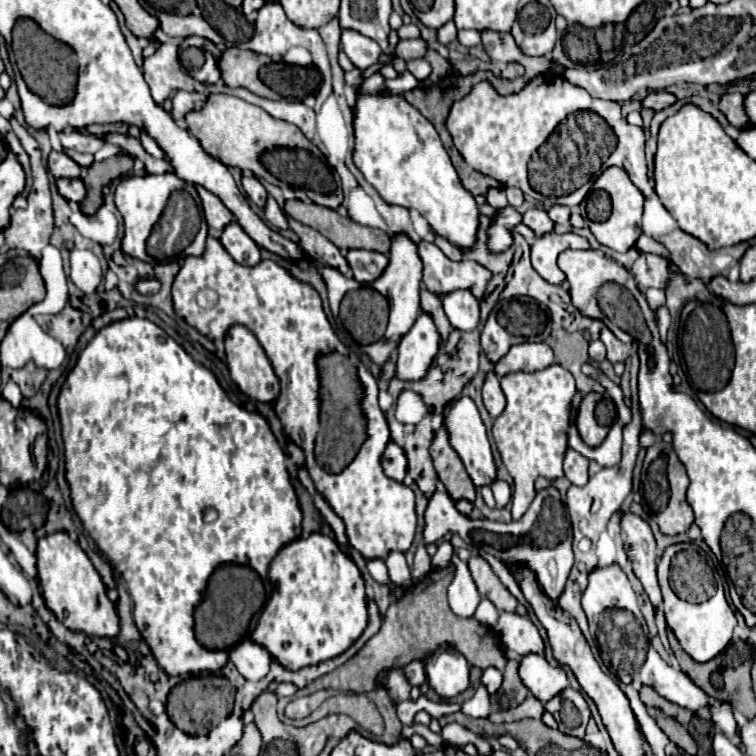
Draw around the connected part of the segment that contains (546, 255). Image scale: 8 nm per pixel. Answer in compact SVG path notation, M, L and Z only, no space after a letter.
M574 232L568 234L544 234L540 238L536 238L536 242L532 244L532 266L534 270L550 284L562 284L564 282L564 272L558 268L556 258L562 250L568 248L590 248L590 242Z

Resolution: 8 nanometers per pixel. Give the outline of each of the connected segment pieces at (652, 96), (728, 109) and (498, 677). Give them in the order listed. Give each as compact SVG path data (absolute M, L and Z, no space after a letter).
M650 92L642 98L642 108L650 108L650 110L658 112L674 102L676 102L676 96L672 96L670 92Z
M730 92L726 96L722 96L722 100L718 102L718 108L726 114L726 118L730 120L732 126L736 128L746 128L746 124L752 124L750 118L746 116L744 110L744 96L740 92Z
M484 668L482 672L482 684L490 694L494 694L502 684L502 672L498 668Z

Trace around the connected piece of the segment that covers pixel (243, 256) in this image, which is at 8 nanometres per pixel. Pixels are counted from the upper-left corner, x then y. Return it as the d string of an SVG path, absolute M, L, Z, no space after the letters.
M230 222L222 236L219 238L220 243L232 258L238 264L246 264L246 266L256 266L260 262L260 250L254 244L254 240L238 226L238 222Z

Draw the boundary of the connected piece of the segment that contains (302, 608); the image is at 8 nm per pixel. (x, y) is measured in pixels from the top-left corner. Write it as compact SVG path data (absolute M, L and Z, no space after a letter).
M314 532L308 538L298 538L286 544L286 548L282 548L270 564L270 582L274 582L274 590L260 614L256 630L252 632L252 640L264 646L284 668L300 670L304 666L336 658L346 652L364 632L368 622L364 578L354 560L338 546L334 538Z

